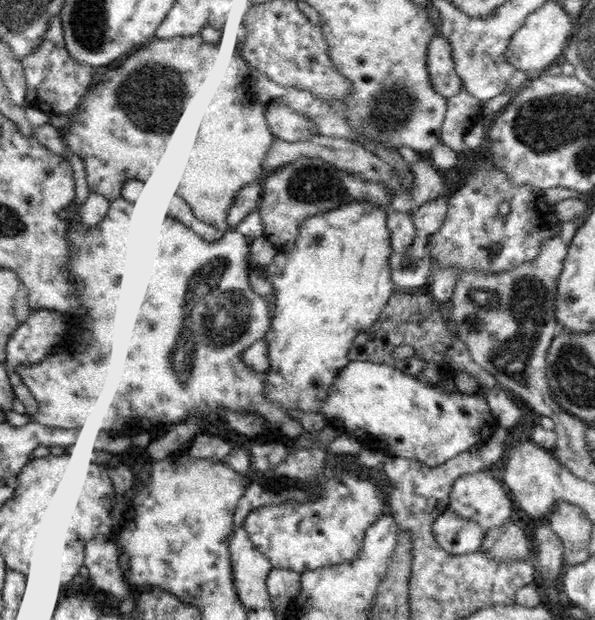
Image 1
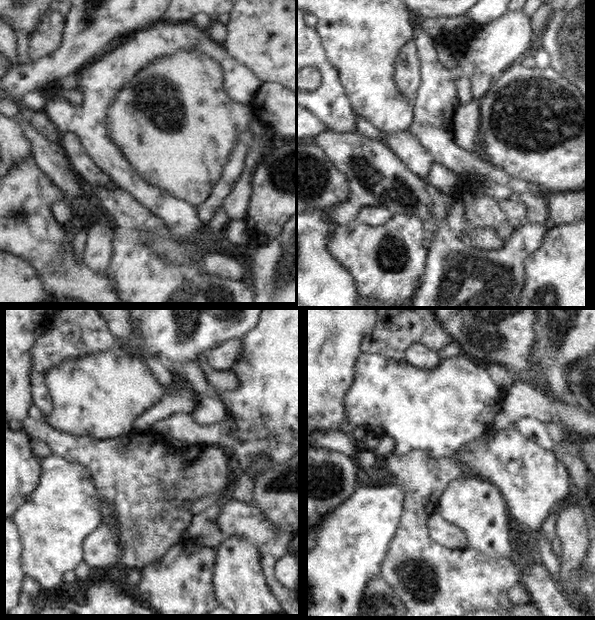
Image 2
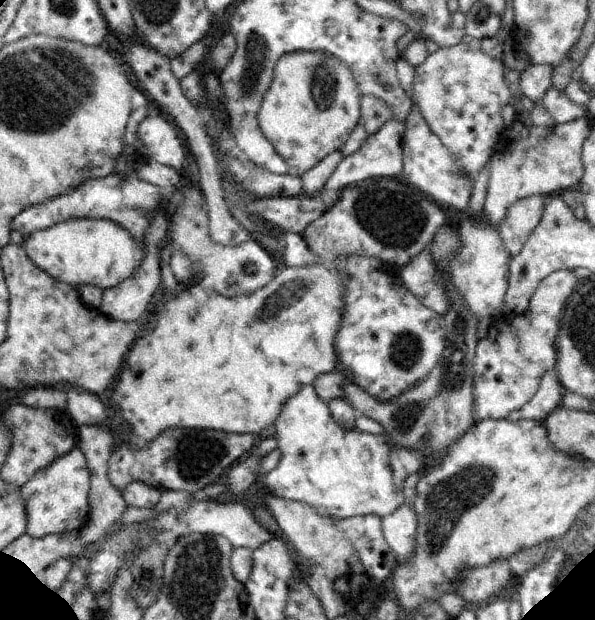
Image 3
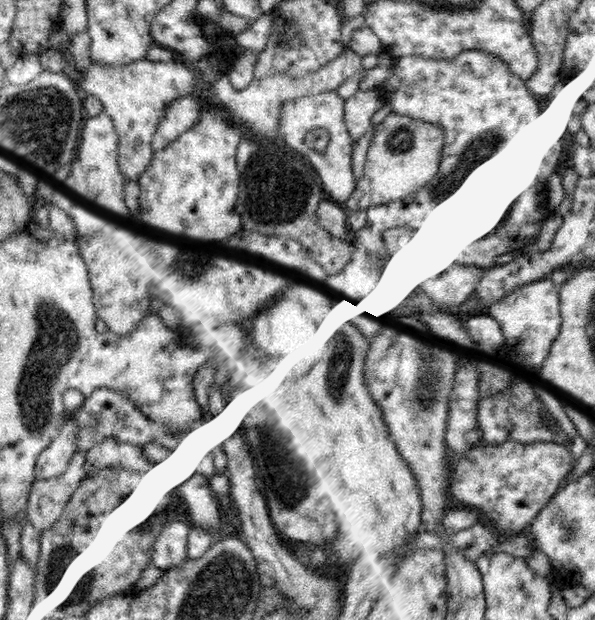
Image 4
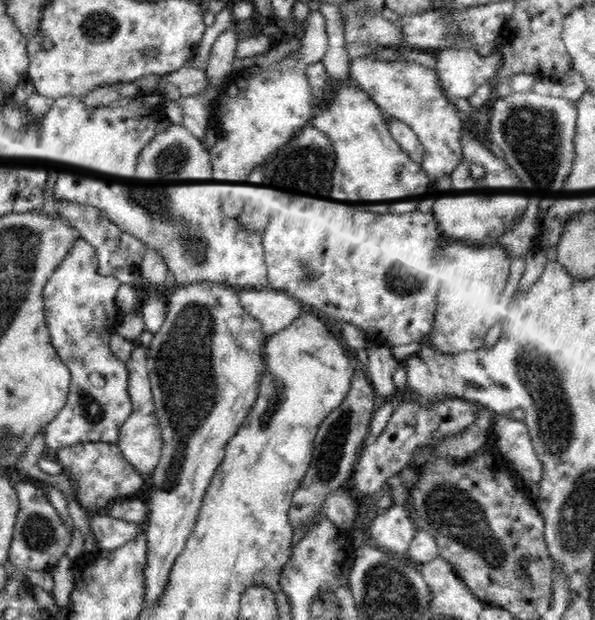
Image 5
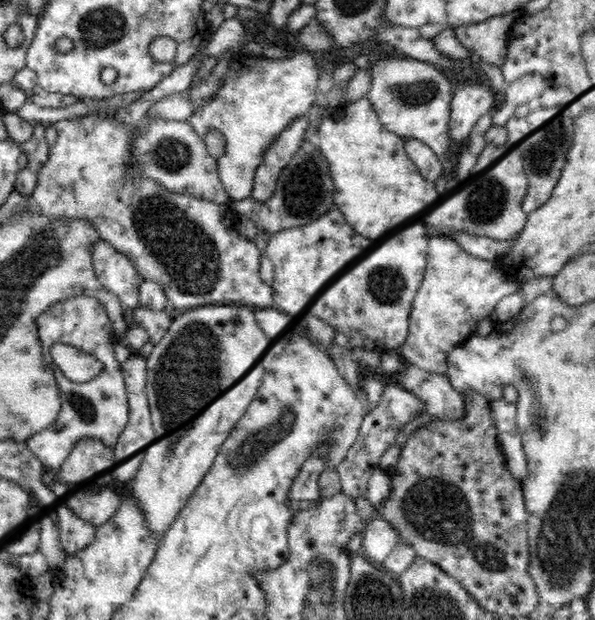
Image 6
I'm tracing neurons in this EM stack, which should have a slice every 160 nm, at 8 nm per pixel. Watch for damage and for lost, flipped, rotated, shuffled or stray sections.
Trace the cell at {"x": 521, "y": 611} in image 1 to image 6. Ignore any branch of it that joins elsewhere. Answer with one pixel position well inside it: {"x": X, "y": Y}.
{"x": 439, "y": 616}

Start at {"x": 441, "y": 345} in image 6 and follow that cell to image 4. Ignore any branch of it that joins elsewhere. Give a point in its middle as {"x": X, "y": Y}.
{"x": 119, "y": 288}

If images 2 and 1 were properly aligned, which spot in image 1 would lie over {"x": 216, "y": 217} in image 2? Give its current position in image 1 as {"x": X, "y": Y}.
{"x": 229, "y": 229}

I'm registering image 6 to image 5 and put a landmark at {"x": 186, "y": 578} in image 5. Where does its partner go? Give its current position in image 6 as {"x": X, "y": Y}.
{"x": 178, "y": 575}

